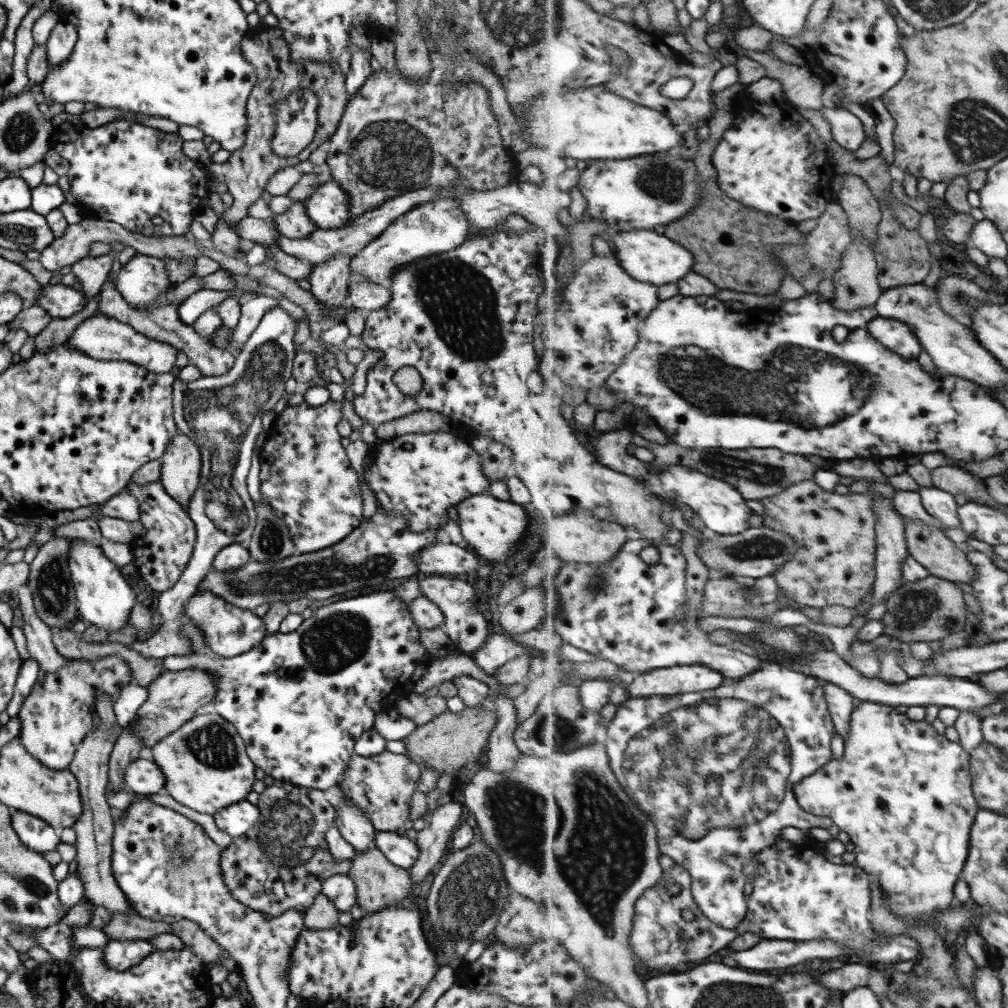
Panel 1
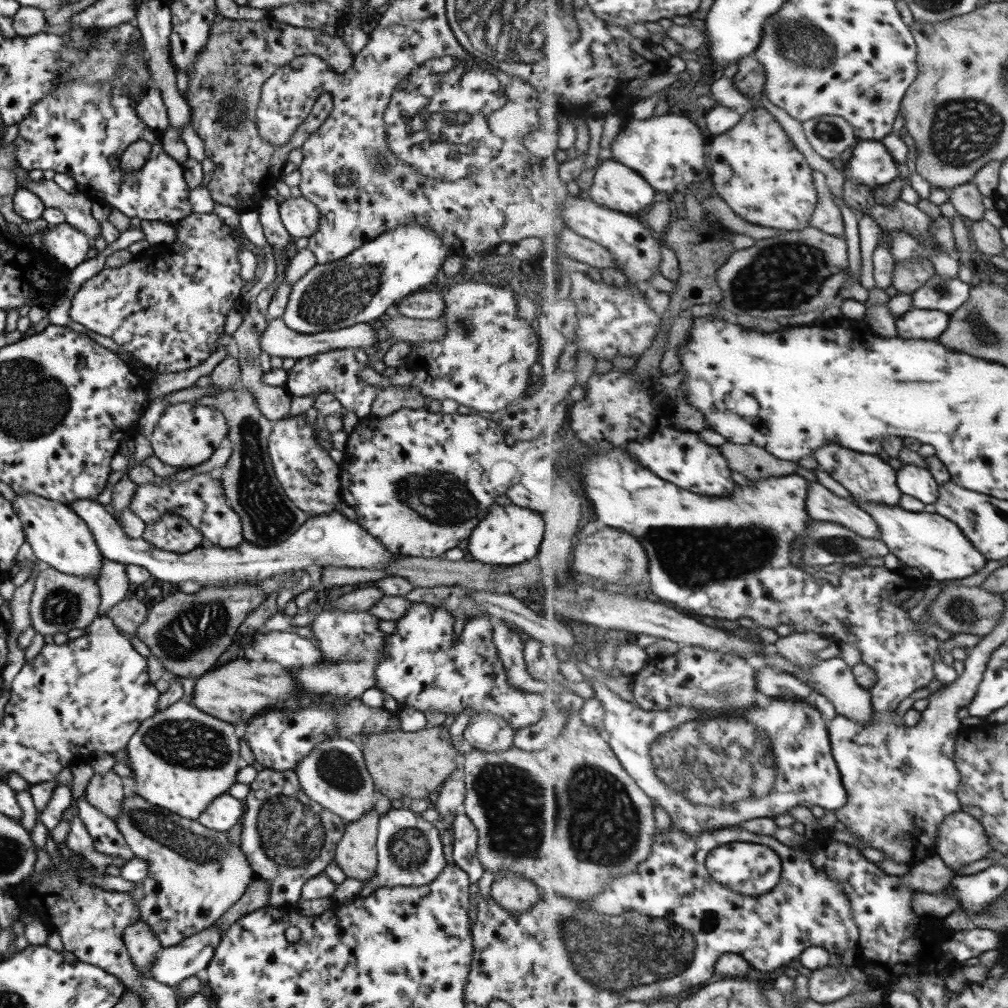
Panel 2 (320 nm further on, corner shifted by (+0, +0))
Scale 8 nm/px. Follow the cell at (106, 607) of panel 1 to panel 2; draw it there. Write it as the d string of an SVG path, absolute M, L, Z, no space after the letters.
M15 493L11 506L13 512L17 515L17 520L21 523L24 541L29 544L37 560L46 562L51 568L63 574L89 577L92 581L96 580L101 566L101 559L103 558L99 549L95 546L87 525L67 505L33 493Z

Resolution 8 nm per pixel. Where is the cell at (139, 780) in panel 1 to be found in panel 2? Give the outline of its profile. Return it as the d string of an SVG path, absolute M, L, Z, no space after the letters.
M109 770L103 775L92 775L84 787L84 798L93 808L100 810L109 819L119 815L123 798L121 777Z

